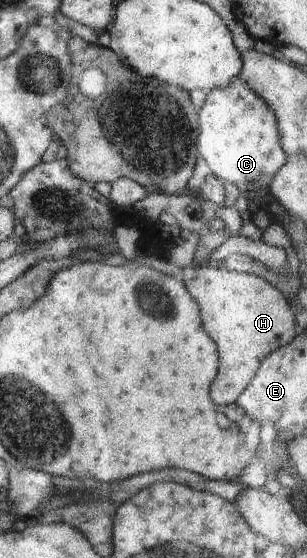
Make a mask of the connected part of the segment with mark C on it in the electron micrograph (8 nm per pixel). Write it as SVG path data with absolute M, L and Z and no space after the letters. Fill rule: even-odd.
M239 76L225 88L208 91L202 106L198 110L201 132L198 151L207 162L209 172L222 181L235 184L240 192L257 192L259 186L268 186L288 159L281 150L281 135L273 110Z

